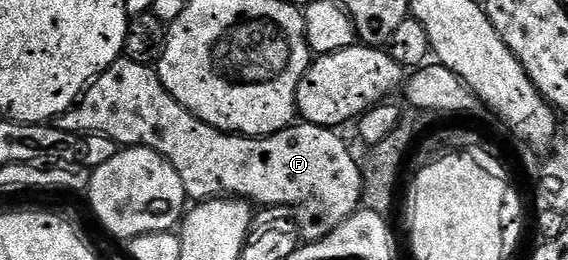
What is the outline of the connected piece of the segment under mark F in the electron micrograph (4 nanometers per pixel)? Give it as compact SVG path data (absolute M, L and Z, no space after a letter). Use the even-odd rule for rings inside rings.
M124 56L112 62L94 82L89 83L79 101L68 112L58 116L55 124L63 132L72 134L102 134L115 140L121 148L146 146L148 150L154 150L169 161L175 172L179 172L185 197L194 203L225 195L252 200L261 208L288 206L295 211L297 229L305 242L317 242L326 238L335 232L335 228L339 228L339 224L356 214L362 205L361 166L358 159L356 162L349 155L349 150L345 147L344 140L337 135L340 133L336 129L301 122L280 130L277 134L266 134L263 138L227 134L224 130L216 130L199 120L190 110L183 109L169 95L154 67L135 64Z

